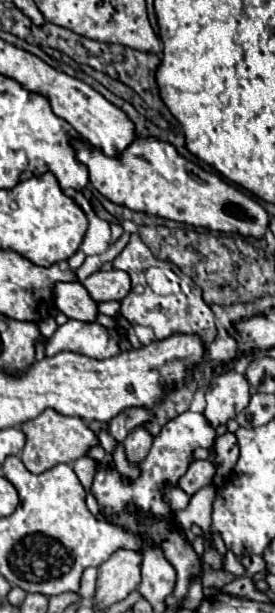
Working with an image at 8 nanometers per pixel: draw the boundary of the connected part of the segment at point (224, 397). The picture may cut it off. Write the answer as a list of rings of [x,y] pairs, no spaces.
[[[234,369],[216,373],[206,391],[204,417],[212,427],[226,425],[230,419],[236,419],[236,415],[248,405],[248,401],[248,381],[242,373]]]

